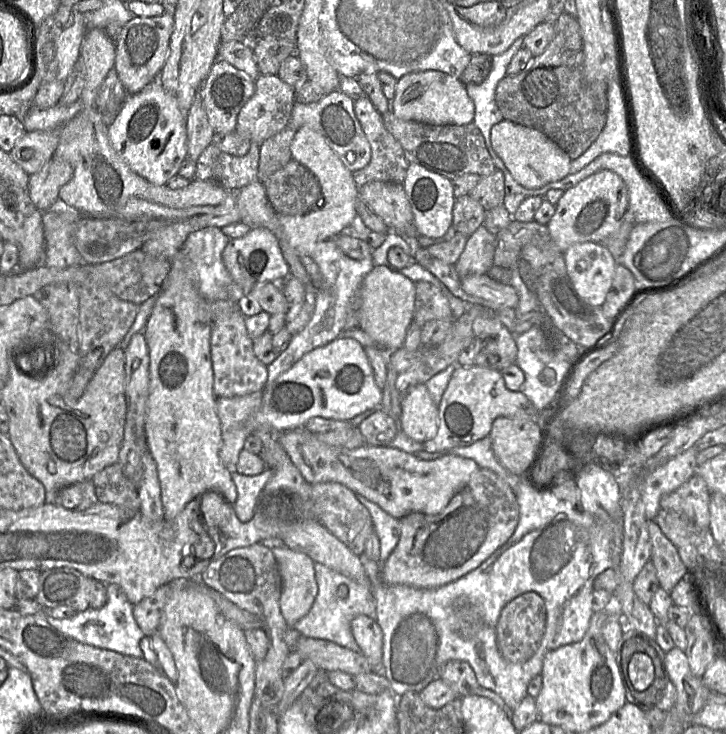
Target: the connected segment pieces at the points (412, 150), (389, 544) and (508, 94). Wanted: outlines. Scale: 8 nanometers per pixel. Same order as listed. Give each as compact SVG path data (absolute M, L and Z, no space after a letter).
M391 109L382 114L387 130L401 144L409 163L422 165L451 181L465 174L481 177L491 175L495 170L493 160L486 148L485 140L473 123L466 125L429 125L397 118Z
M356 495L356 497L368 510L373 522L374 531L379 538L380 557L377 566L380 566L379 572L381 572L382 564L387 560L399 542L400 520L392 517L380 506L364 496Z
M562 12L554 23L554 36L546 49L538 56L535 56L532 62L519 74L514 76L506 76L500 80L496 86L495 101L498 109L502 113L503 119L508 120L514 124L529 127L540 131L555 142L564 152L567 153L571 160L580 157L598 138L604 128L607 117L607 83L608 82L587 82L583 69L583 43L580 32L580 26L576 17Z

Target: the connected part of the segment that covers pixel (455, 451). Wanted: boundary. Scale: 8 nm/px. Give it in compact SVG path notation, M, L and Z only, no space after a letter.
M482 438L466 447L456 447L447 450L448 454L456 455L463 458L474 460L480 468L486 468L499 477L501 477L510 488L516 492L517 485L520 481L520 475L516 475L508 471L496 458L493 450L491 439Z

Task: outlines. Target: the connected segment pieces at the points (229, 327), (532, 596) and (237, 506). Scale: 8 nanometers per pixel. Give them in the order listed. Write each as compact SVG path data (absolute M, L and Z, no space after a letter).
M216 300L212 304L212 331L210 338L211 360L214 374L213 391L216 398L236 397L262 391L266 385L268 370L254 354L254 340L248 335L245 316L237 303Z
M527 592L508 602L501 610L495 626L497 648L509 663L523 663L537 651L544 634L546 609L543 598L536 592Z
M265 469L259 475L247 476L232 472L231 478L237 490L237 499L233 503L234 511L241 522L252 519L257 499L272 476L270 469Z

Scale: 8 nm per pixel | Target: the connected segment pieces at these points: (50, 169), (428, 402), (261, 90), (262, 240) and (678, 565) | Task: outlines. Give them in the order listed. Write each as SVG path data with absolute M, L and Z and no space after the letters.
M52 158L44 167L30 176L28 192L33 204L47 211L58 199L60 188L73 176L73 167L60 158Z
M417 384L403 394L399 430L410 439L424 443L438 430L438 408L425 384Z
M261 74L255 80L255 92L242 107L237 120L236 132L249 140L262 144L287 125L295 103L295 89L283 81L278 75Z
M262 227L251 229L243 237L230 239L222 252L222 260L231 278L244 294L258 283L284 281L290 272L277 237Z
M648 521L651 542L650 561L654 564L660 586L668 593L683 579L689 569L680 558L676 547L667 539L654 521Z

